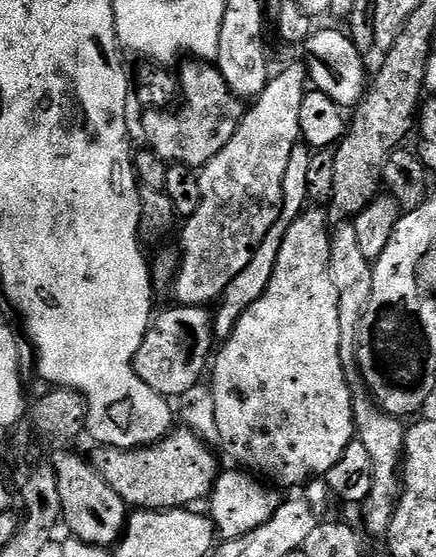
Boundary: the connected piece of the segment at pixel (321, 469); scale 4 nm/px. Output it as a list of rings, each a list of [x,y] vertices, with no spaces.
[[[309,207],[304,213],[291,223],[291,231],[283,239],[283,247],[279,247],[279,259],[275,259],[275,271],[271,275],[271,283],[267,283],[267,291],[247,307],[239,319],[239,323],[233,328],[230,337],[224,338],[225,345],[216,350],[215,360],[211,365],[211,388],[215,395],[216,423],[219,427],[220,444],[225,444],[225,449],[238,461],[238,466],[260,475],[262,478],[270,477],[270,482],[281,485],[301,485],[312,477],[320,478],[329,473],[331,467],[335,467],[339,455],[347,451],[349,444],[355,440],[355,426],[353,423],[353,396],[349,390],[349,384],[343,371],[341,362],[341,332],[339,331],[339,295],[336,293],[335,283],[331,279],[329,270],[329,249],[331,242],[331,225],[326,214],[320,208]]]

